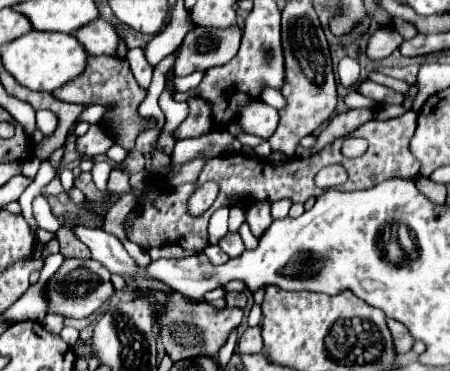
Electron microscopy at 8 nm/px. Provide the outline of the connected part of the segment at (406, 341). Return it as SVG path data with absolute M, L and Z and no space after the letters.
M387 320L387 326L389 326L389 330L391 330L391 336L393 336L393 346L395 346L395 350L397 350L397 354L405 354L405 352L409 352L411 350L411 346L413 346L413 338L411 338L411 334L409 334L409 330L401 324L401 322L397 322L397 320Z

